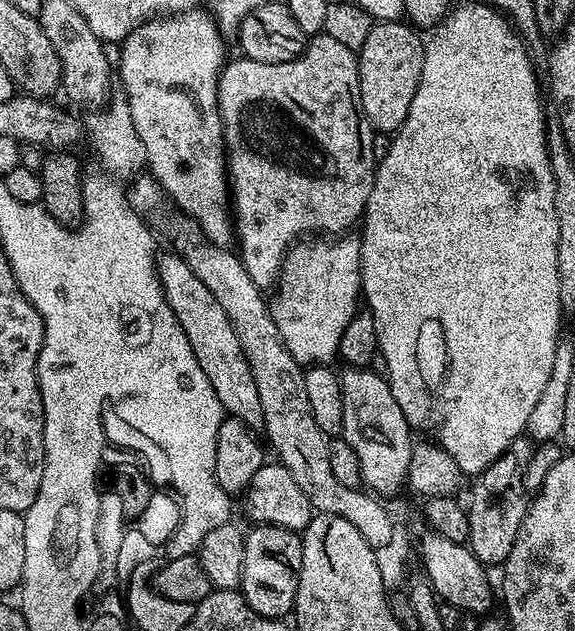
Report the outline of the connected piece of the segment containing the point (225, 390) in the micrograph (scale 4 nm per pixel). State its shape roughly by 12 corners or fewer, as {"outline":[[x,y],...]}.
{"outline":[[181,255],[165,286],[222,412],[264,428],[251,365],[223,305]]}

